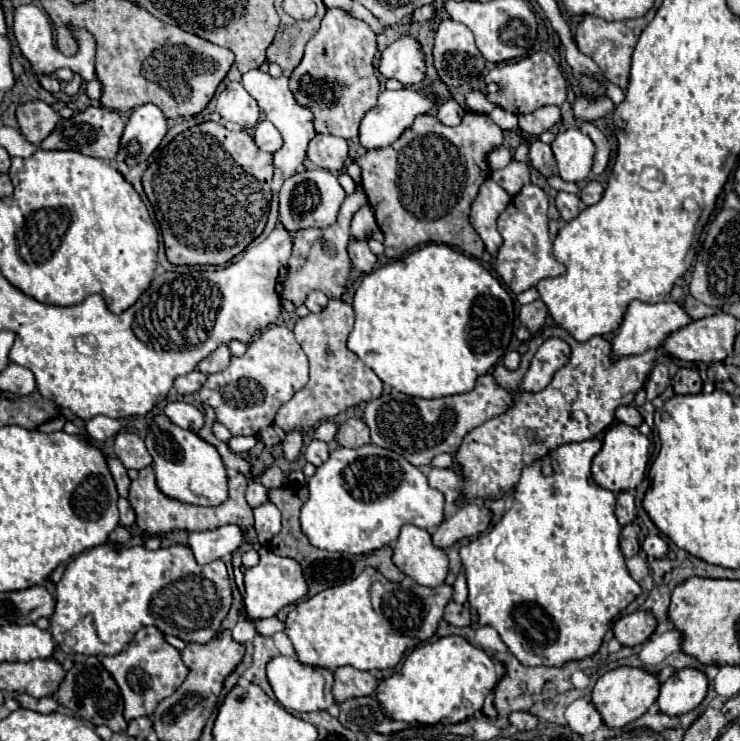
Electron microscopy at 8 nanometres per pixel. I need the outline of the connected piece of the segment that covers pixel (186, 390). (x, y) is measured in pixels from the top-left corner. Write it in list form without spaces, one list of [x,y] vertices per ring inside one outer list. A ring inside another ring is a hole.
[[[193,370],[193,372],[189,372],[189,374],[179,376],[179,378],[175,380],[175,388],[177,388],[177,392],[183,394],[183,396],[187,396],[187,394],[195,394],[195,392],[203,386],[205,380],[207,380],[207,376],[205,376],[203,372]]]

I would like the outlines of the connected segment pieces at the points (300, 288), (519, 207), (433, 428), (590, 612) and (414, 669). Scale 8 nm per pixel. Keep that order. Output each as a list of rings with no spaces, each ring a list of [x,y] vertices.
[[[357,184],[355,192],[345,198],[343,206],[339,210],[337,222],[327,226],[327,228],[323,228],[323,230],[319,230],[321,234],[311,244],[309,254],[303,260],[301,260],[301,256],[293,256],[293,260],[289,260],[289,274],[287,274],[285,282],[283,282],[283,296],[287,300],[291,300],[295,306],[301,306],[305,302],[305,296],[311,290],[321,290],[329,298],[341,298],[341,294],[345,292],[345,282],[347,282],[349,270],[351,270],[351,260],[349,260],[349,254],[347,254],[347,244],[351,240],[351,236],[349,236],[349,222],[351,222],[353,214],[361,206],[365,206],[365,204],[367,204],[365,190],[363,190],[361,184]]]
[[[525,184],[521,192],[513,198],[513,202],[507,206],[507,210],[499,216],[497,228],[503,236],[503,246],[499,248],[495,270],[515,294],[535,286],[543,278],[559,276],[565,272],[565,266],[553,258],[553,250],[551,250],[553,244],[547,228],[549,224],[547,208],[549,208],[549,196],[539,186]]]
[[[493,374],[477,378],[477,386],[465,394],[453,394],[445,398],[413,398],[397,390],[383,392],[379,398],[367,402],[363,420],[371,430],[371,442],[405,456],[413,466],[431,464],[437,454],[455,454],[463,438],[481,426],[483,422],[505,414],[513,406],[513,394],[499,386]]]
[[[599,438],[571,442],[527,466],[515,488],[511,510],[489,534],[479,534],[459,550],[469,586],[469,604],[477,608],[479,624],[493,626],[523,666],[561,668],[567,662],[593,656],[611,620],[641,594],[639,584],[625,568],[619,548],[621,526],[615,516],[615,494],[595,486],[591,478],[591,462],[599,450]]]
[[[445,636],[417,646],[401,670],[385,678],[375,698],[389,720],[417,724],[459,724],[483,708],[485,696],[497,684],[493,660],[461,636]]]

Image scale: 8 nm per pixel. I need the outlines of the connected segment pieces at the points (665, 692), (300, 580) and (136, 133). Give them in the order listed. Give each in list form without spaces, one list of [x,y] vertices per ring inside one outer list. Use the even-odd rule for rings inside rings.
[[[697,668],[677,670],[667,682],[661,686],[661,694],[657,698],[659,710],[663,714],[679,716],[693,708],[697,708],[707,696],[709,680]]]
[[[267,548],[259,550],[259,564],[245,572],[245,612],[247,618],[269,618],[275,616],[283,606],[293,604],[307,596],[307,582],[303,568],[295,558],[283,558]]]
[[[143,104],[133,108],[133,114],[121,138],[125,164],[131,168],[139,162],[145,162],[153,154],[153,150],[161,144],[165,132],[167,120],[155,104]]]

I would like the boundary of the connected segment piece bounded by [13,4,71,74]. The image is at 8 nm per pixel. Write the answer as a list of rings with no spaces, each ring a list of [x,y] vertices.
[[[23,4],[15,10],[13,34],[37,74],[53,74],[59,68],[71,68],[71,58],[55,50],[51,22],[37,6]]]

